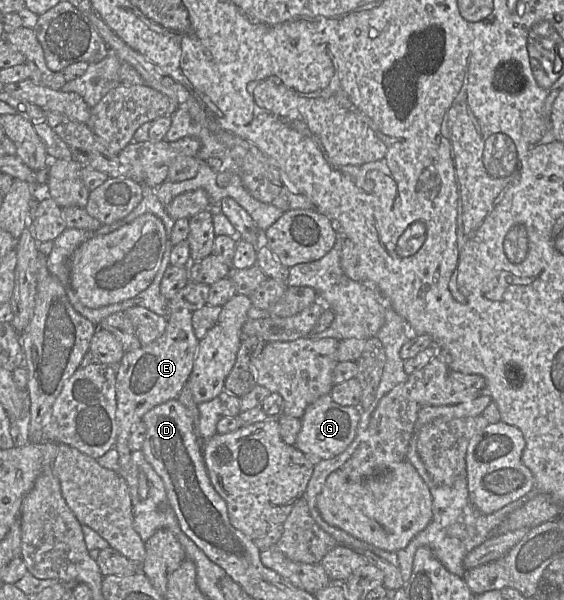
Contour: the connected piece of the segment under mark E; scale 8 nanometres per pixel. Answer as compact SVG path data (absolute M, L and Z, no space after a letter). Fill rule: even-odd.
M179 310L167 317L167 328L162 337L151 344L125 353L117 367L116 394L118 427L115 448L119 453L119 464L126 466L131 461L128 441L134 425L154 407L177 399L192 373L199 340L192 325L193 312Z

